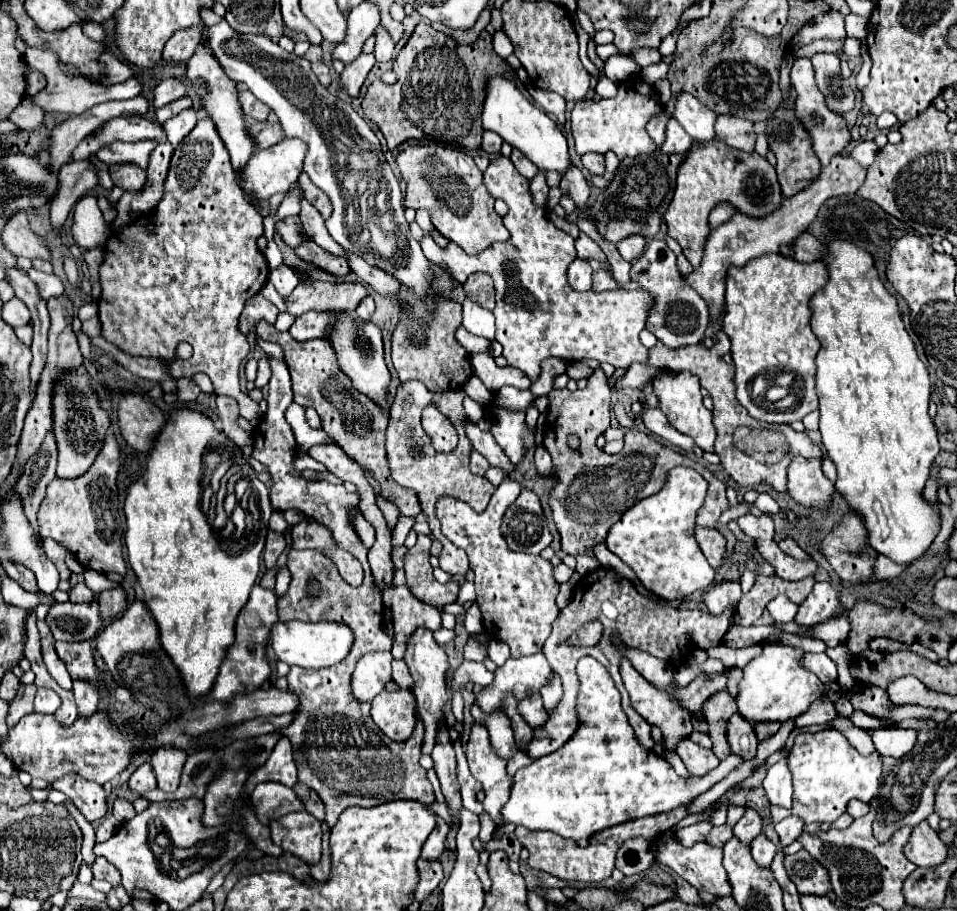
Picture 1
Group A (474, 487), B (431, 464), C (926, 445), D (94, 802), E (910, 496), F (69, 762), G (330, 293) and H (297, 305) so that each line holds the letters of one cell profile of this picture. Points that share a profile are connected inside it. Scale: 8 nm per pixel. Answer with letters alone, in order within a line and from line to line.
A B
C E
D
F
G H

